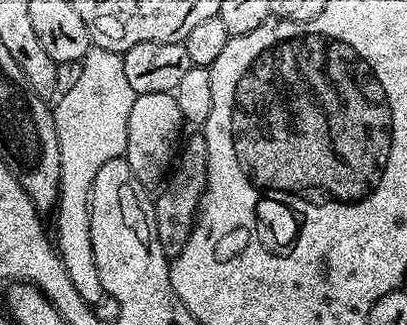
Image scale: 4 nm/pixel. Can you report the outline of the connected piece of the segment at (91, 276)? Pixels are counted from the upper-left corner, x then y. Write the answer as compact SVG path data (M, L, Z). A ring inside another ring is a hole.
M89 48L88 54L80 62L82 76L77 80L76 86L59 94L52 109L60 152L60 197L56 200L54 210L54 244L70 274L70 283L74 283L84 302L93 307L100 307L106 301L102 279L98 276L98 266L94 263L94 243L90 243L94 175L98 175L102 163L110 163L110 159L118 159L127 154L130 107L134 107L138 99L134 87L130 87L130 82L126 79L123 62L123 56L119 53Z

